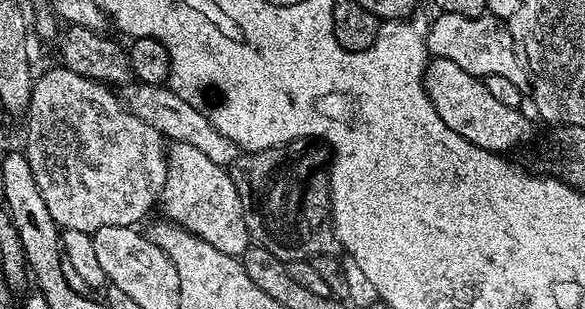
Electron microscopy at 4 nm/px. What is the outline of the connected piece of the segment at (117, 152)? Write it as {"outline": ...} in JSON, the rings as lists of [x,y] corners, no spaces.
{"outline":[[[56,64],[53,70],[48,70],[44,75],[37,77],[32,83],[32,95],[26,109],[28,116],[28,147],[23,147],[22,153],[28,157],[30,168],[34,171],[34,181],[38,184],[38,192],[42,192],[42,200],[46,200],[46,208],[50,216],[54,216],[57,226],[61,231],[73,230],[74,232],[86,232],[92,235],[98,228],[110,228],[111,226],[136,226],[153,209],[157,209],[162,188],[168,183],[168,156],[166,153],[165,139],[161,138],[146,120],[138,120],[128,111],[127,106],[105,83],[97,82],[94,78],[78,76],[78,72],[70,72],[62,64]]]}

